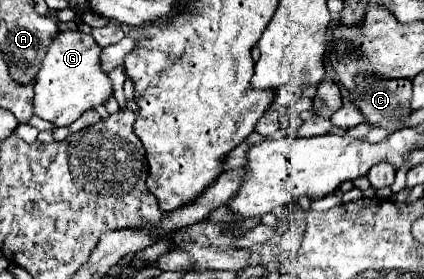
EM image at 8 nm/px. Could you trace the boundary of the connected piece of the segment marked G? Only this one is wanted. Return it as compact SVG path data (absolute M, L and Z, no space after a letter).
M71 29L57 33L47 47L41 71L37 71L33 81L33 113L55 127L65 127L79 119L87 109L103 105L113 93L113 87L111 79L101 71L99 53L101 47L93 43L93 37L87 33Z

